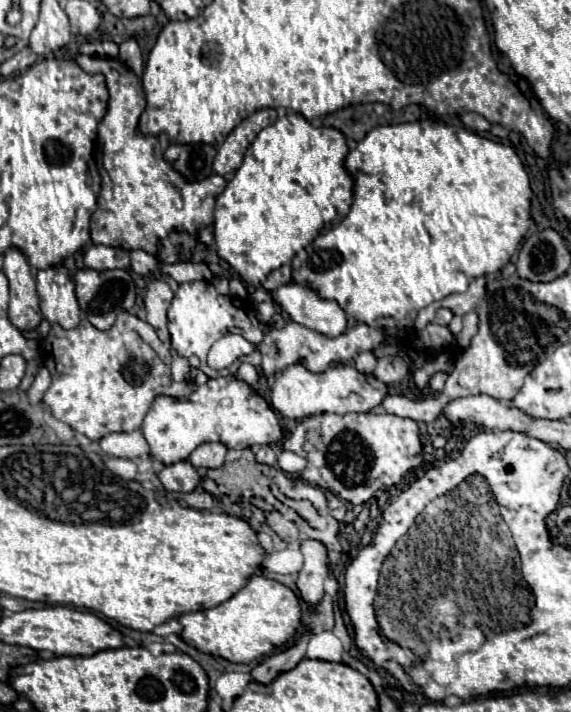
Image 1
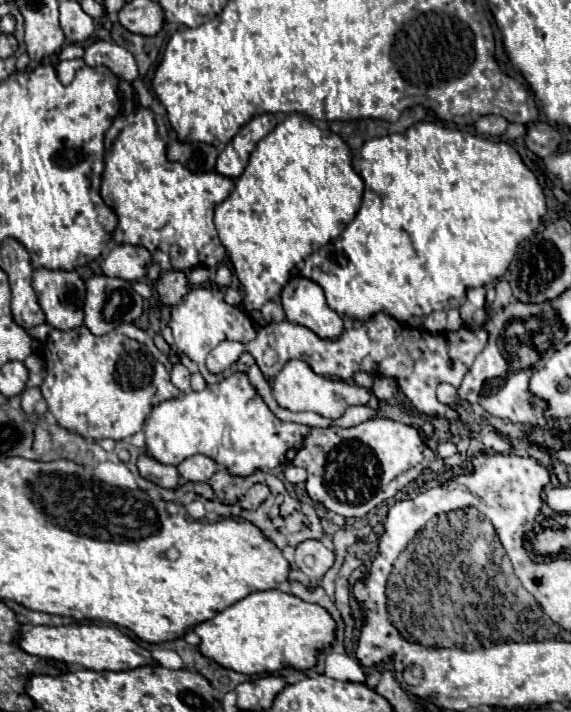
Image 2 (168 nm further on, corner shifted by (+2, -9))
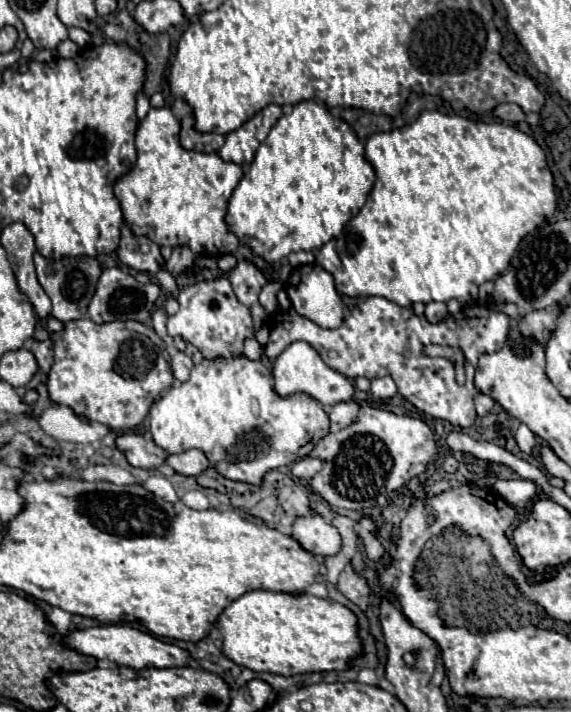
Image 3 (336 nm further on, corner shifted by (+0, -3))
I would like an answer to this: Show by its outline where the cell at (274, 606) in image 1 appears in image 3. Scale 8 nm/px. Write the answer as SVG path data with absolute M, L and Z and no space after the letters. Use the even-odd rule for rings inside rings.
M248 591L232 601L218 617L222 653L252 671L298 675L312 671L340 671L350 657L360 655L356 615L344 605L308 593Z

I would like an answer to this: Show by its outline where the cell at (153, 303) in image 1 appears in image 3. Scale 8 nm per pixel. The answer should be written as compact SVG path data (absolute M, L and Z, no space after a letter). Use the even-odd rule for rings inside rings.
M176 247L176 249L172 249L172 257L168 259L166 269L172 275L180 275L184 269L194 265L194 259L196 259L196 255L188 247Z

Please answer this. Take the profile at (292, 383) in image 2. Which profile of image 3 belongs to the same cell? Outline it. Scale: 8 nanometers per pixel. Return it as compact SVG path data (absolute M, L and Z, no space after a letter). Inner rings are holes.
M296 341L292 343L276 361L274 361L274 389L278 395L282 397L290 397L294 393L306 393L312 399L316 399L322 405L336 405L340 401L350 401L354 395L354 385L348 377L344 377L342 373L336 373L334 369L330 369L320 355L304 341Z

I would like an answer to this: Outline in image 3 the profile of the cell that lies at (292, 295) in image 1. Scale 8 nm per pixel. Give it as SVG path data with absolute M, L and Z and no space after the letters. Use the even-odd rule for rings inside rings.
M310 263L310 265L300 265L296 269L292 269L288 281L284 283L284 291L290 297L292 307L296 309L298 315L314 321L316 325L324 327L324 329L336 329L338 325L342 325L344 321L344 307L342 307L342 299L338 295L338 291L334 289L334 279L328 271L324 271L318 263Z

